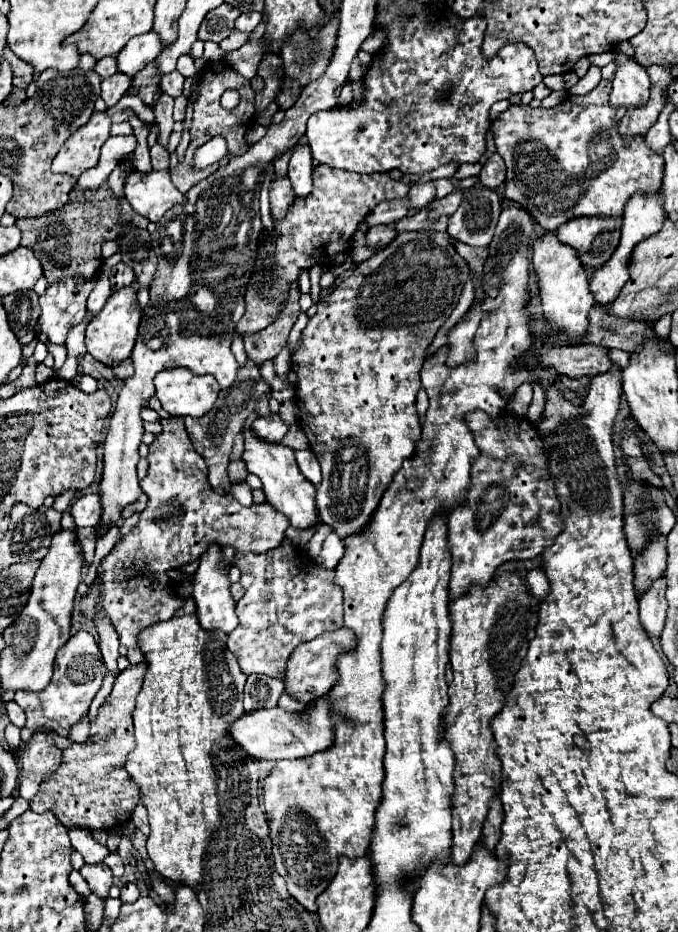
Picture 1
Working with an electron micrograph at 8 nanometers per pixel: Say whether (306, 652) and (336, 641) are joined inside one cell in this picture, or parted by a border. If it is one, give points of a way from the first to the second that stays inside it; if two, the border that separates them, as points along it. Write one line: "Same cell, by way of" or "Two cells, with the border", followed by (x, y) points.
Same cell, by way of (320, 643)

